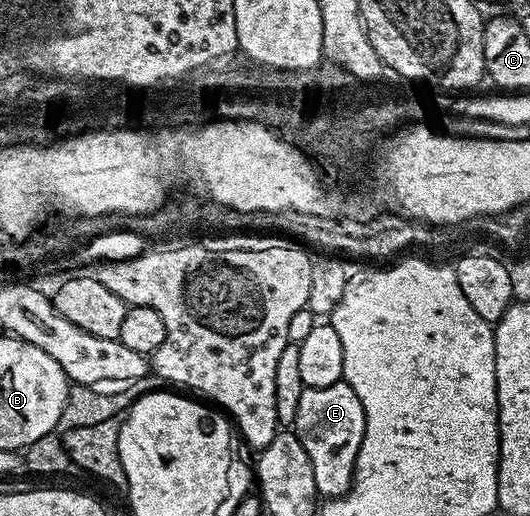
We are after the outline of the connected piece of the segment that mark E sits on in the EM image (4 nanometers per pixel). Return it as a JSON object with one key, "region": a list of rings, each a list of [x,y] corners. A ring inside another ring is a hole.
{"region":[[[342,379],[330,387],[306,387],[298,399],[294,432],[313,464],[317,494],[324,499],[341,497],[352,485],[364,434],[362,403],[347,381]]]}

